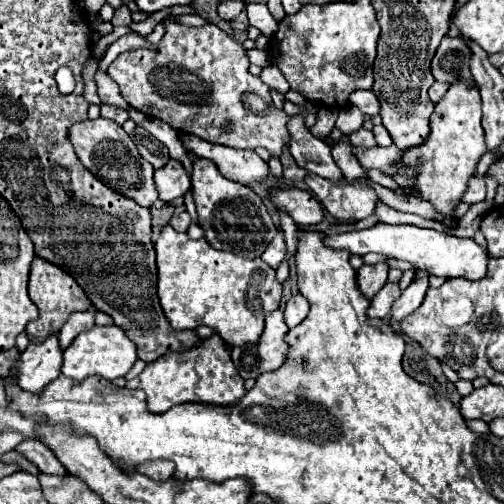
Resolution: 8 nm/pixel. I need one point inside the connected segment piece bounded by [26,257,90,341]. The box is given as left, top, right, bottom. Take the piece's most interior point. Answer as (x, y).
(55, 293)

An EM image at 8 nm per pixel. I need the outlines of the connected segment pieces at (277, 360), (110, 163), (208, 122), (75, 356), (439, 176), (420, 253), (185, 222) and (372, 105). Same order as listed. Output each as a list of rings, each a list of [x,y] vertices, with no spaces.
[[[282,309],[268,313],[264,335],[252,347],[232,347],[230,355],[242,379],[260,377],[266,371],[280,369],[284,365],[288,343],[284,341],[288,327],[282,319]]]
[[[98,117],[94,121],[86,119],[80,123],[74,123],[70,127],[70,141],[76,149],[76,155],[80,163],[102,183],[116,189],[118,193],[134,199],[142,207],[150,207],[158,199],[158,191],[154,185],[154,169],[148,161],[144,161],[130,139],[130,135],[114,121]]]
[[[166,19],[166,33],[158,45],[158,51],[136,49],[122,53],[108,67],[108,75],[118,83],[120,93],[130,107],[166,121],[176,131],[190,133],[210,143],[234,149],[264,147],[272,157],[280,157],[284,147],[290,145],[290,133],[286,127],[290,115],[286,115],[282,109],[278,109],[276,113],[268,85],[264,85],[258,77],[250,75],[248,67],[248,53],[242,43],[228,37],[216,25],[208,23],[204,27],[188,27],[176,23],[174,19]]]
[[[94,325],[92,329],[80,333],[72,345],[64,351],[64,359],[62,359],[62,373],[66,377],[72,377],[76,381],[82,381],[90,375],[100,375],[104,379],[116,379],[116,377],[124,377],[132,365],[136,363],[136,345],[126,337],[126,333],[112,325],[112,327],[98,327]]]
[[[460,79],[460,83],[450,85],[450,89],[446,91],[446,95],[436,105],[436,109],[430,117],[430,127],[432,127],[432,133],[426,139],[426,143],[416,147],[416,149],[404,151],[402,159],[406,159],[404,167],[410,173],[418,173],[418,183],[410,183],[410,185],[420,189],[422,197],[428,199],[436,207],[438,213],[452,215],[454,207],[460,203],[460,197],[466,191],[466,183],[472,177],[478,159],[486,153],[486,141],[484,141],[484,129],[482,129],[482,111],[480,111],[480,93],[476,91],[476,83],[472,83],[468,79]]]
[[[378,223],[366,231],[348,231],[340,235],[326,237],[326,245],[332,249],[346,249],[352,255],[366,253],[382,253],[394,259],[404,259],[416,265],[418,269],[426,269],[438,277],[464,277],[470,281],[484,279],[488,269],[488,253],[482,245],[466,237],[454,237],[446,233],[438,233],[432,229],[420,229],[414,225],[388,225]]]
[[[180,211],[180,213],[176,213],[170,221],[168,221],[168,225],[172,227],[172,229],[176,229],[176,231],[180,231],[180,233],[186,233],[186,229],[188,229],[188,225],[190,225],[190,215],[186,213],[186,211]]]
[[[368,89],[368,91],[354,91],[350,95],[350,103],[354,103],[364,115],[378,115],[380,111],[380,103],[376,99],[376,95]]]

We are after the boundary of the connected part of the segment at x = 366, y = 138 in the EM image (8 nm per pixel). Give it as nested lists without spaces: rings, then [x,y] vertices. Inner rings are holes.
[[[358,129],[354,131],[352,135],[348,135],[348,141],[354,145],[354,147],[360,147],[360,149],[370,149],[370,147],[376,147],[376,141],[374,141],[374,135],[372,131],[368,129]]]

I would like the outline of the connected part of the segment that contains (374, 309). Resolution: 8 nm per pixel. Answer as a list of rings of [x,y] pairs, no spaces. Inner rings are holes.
[[[388,281],[388,283],[374,295],[374,299],[372,299],[370,307],[368,307],[368,315],[370,315],[370,317],[380,317],[380,319],[388,317],[388,313],[390,313],[390,309],[392,309],[392,303],[394,303],[394,299],[396,299],[398,295],[400,295],[398,283]]]

